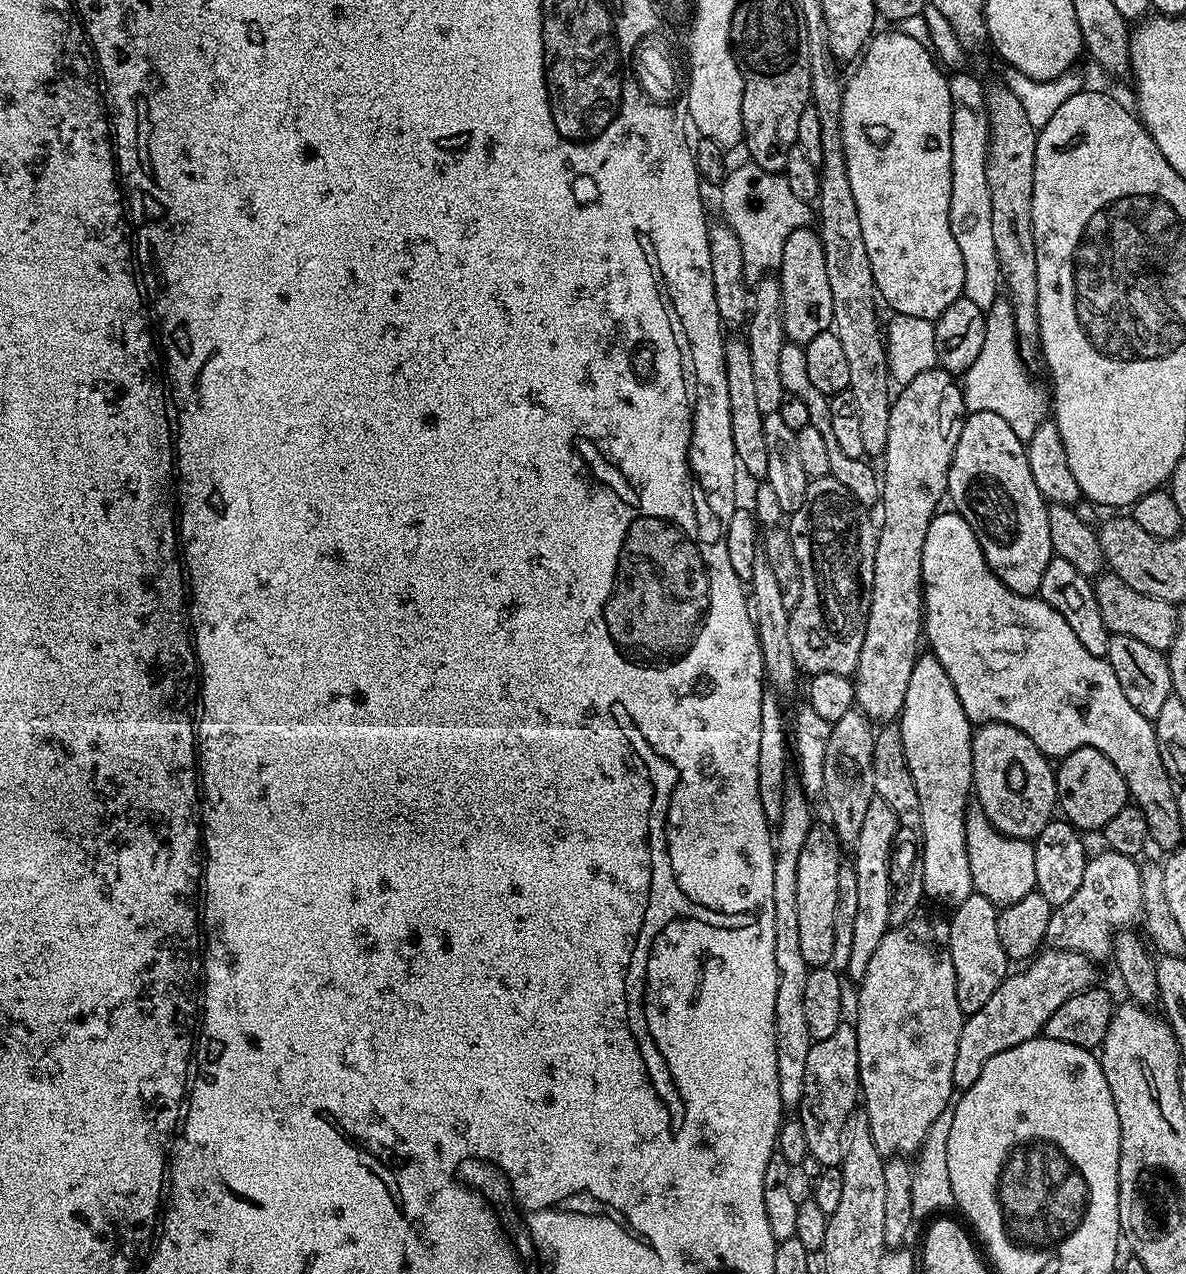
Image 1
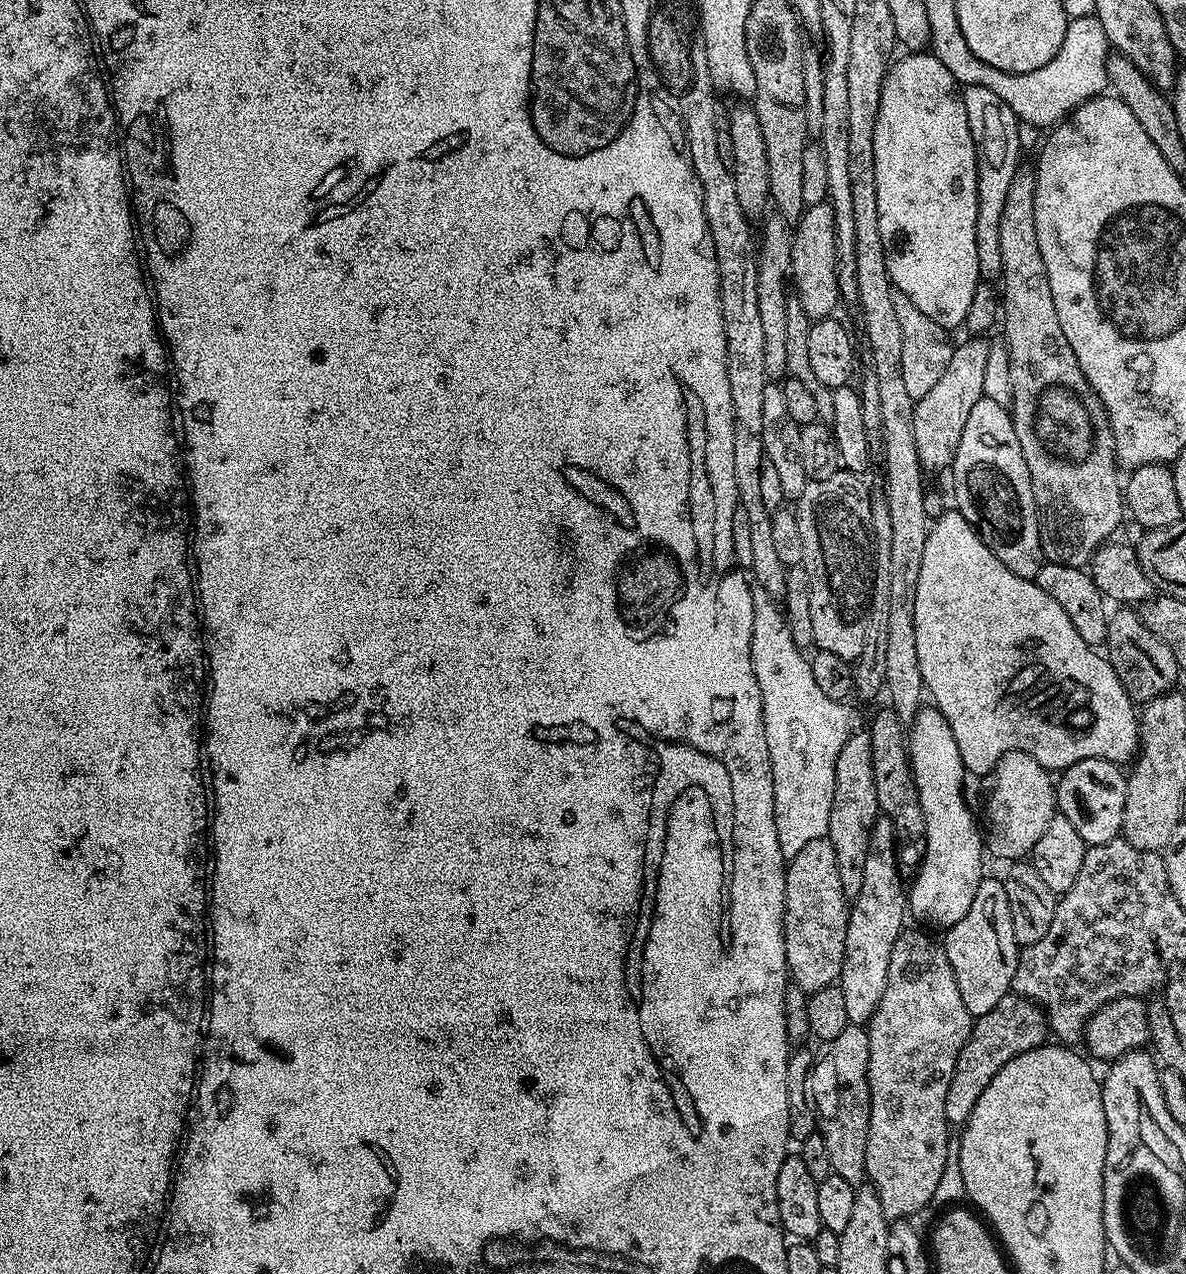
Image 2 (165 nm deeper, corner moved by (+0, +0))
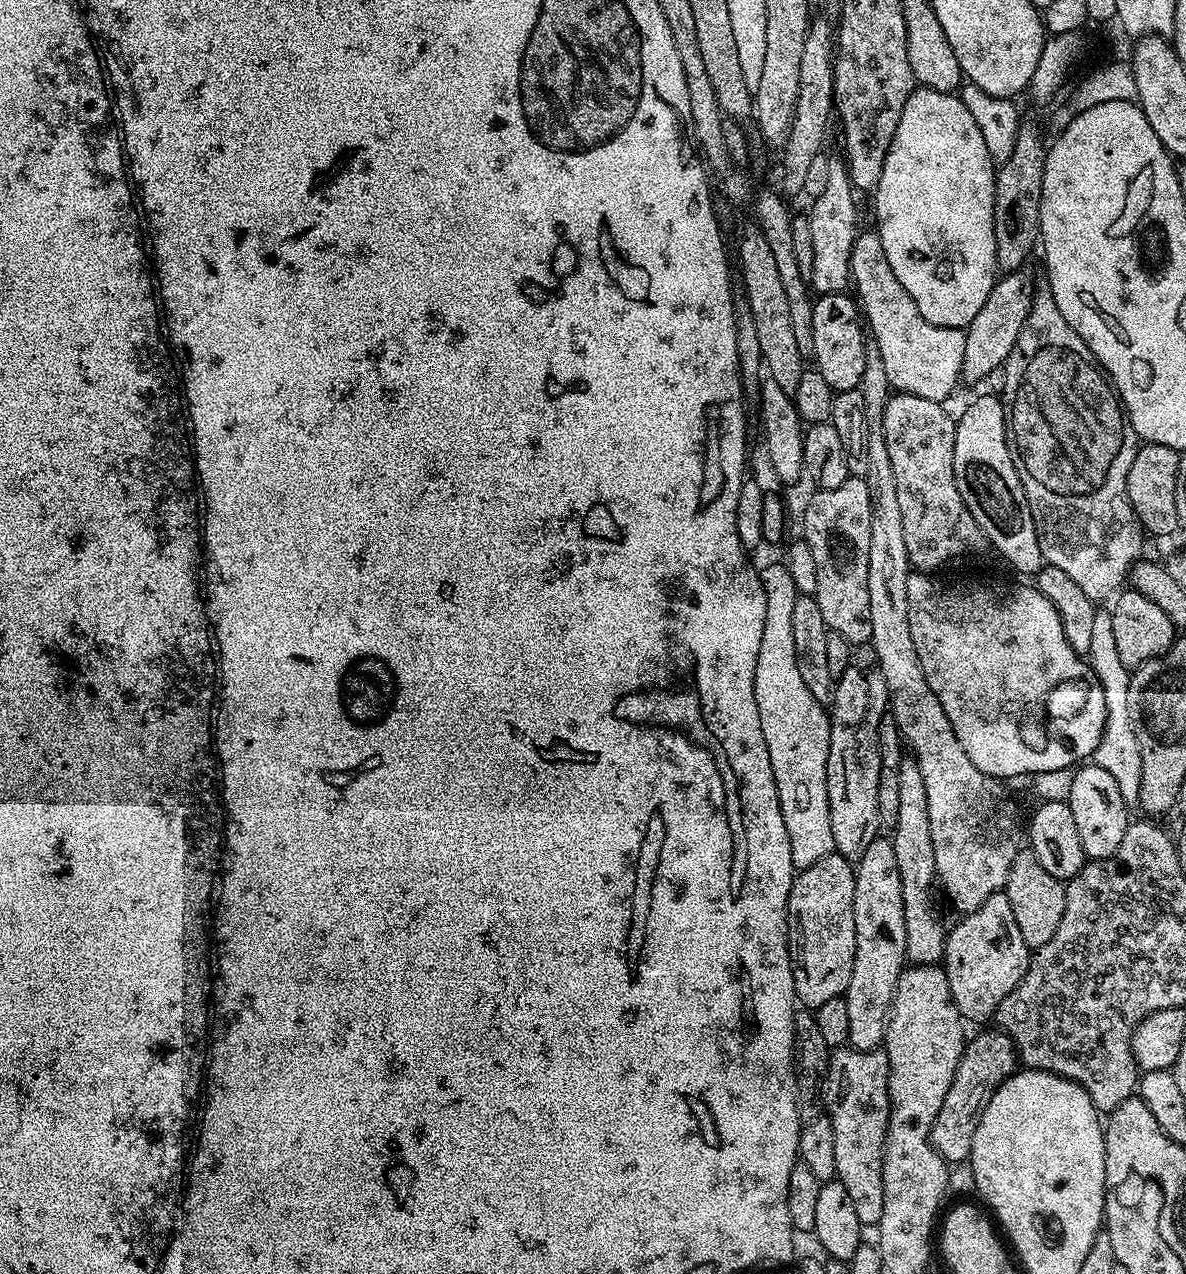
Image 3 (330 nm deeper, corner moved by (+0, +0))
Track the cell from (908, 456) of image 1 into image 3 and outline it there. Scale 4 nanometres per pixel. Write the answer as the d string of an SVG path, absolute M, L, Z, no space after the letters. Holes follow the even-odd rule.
M1027 271L1010 272L1001 275L990 290L990 298L986 298L986 306L978 310L974 322L970 322L964 333L966 338L966 354L962 354L961 377L965 381L976 384L987 381L990 370L1003 368L1008 360L1010 350L1018 342L1018 334L1022 334L1022 326L1032 309L1034 283L1027 276Z

